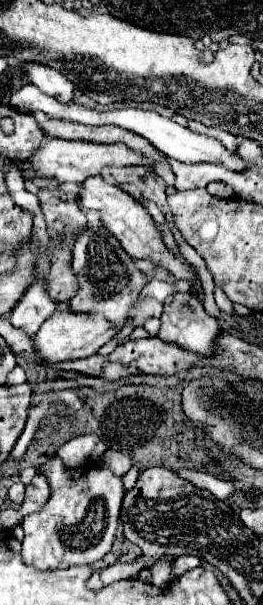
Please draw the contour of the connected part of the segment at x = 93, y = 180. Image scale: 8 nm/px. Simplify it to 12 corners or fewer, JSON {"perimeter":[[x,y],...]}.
{"perimeter":[[87,177],[79,207],[135,259],[151,259],[177,279],[197,277],[181,255],[167,251],[161,231],[139,201]]}

